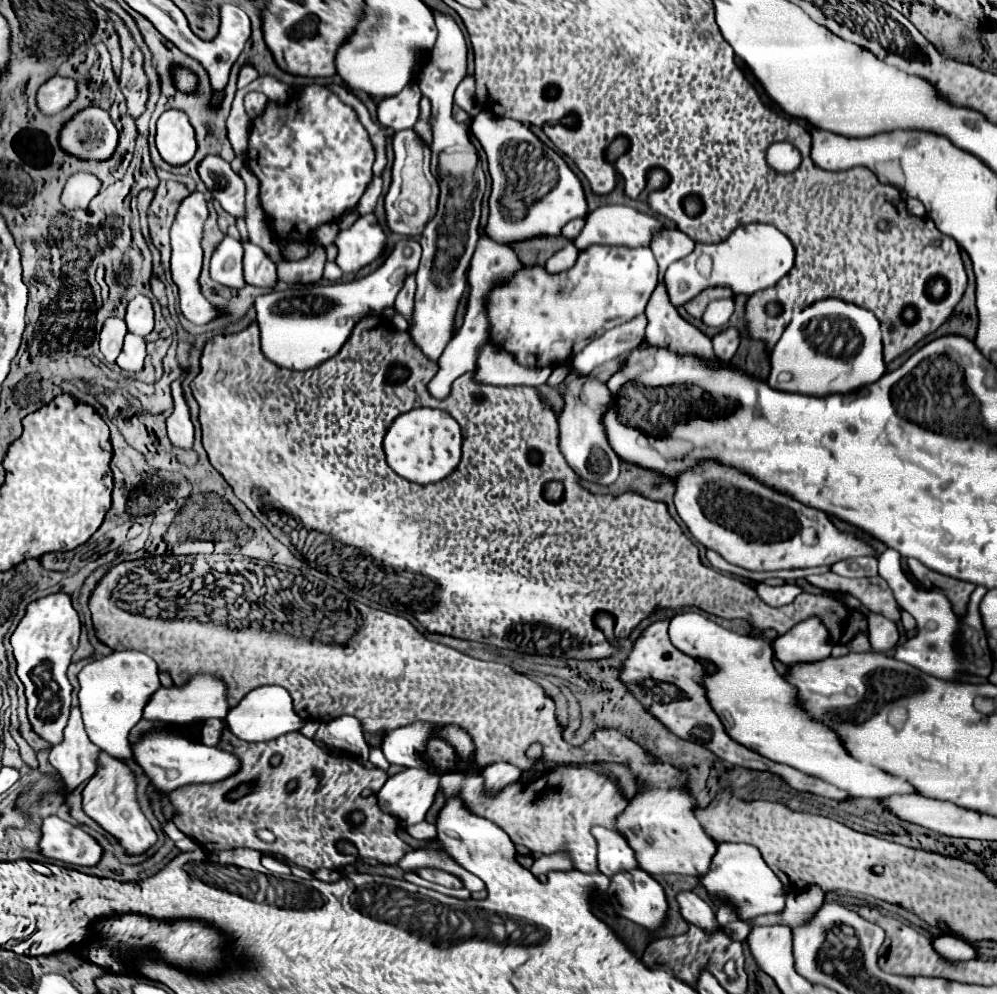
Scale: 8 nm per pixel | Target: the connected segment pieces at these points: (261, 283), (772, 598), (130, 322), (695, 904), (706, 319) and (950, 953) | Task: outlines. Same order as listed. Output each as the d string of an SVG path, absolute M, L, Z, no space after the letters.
M251 241L243 243L245 255L243 255L243 269L245 269L245 281L255 287L273 287L277 283L277 269L275 263Z
M759 583L757 585L757 593L771 607L783 607L783 605L787 605L789 601L793 601L801 593L801 587L799 585L791 585L791 583L785 583L781 587L769 587L765 583Z
M137 295L135 299L131 299L129 307L127 307L125 323L127 323L129 333L139 335L139 337L147 337L153 331L153 325L155 325L151 299L145 297L145 295Z
M681 891L677 895L677 903L681 909L681 915L685 921L705 929L705 931L715 931L719 929L719 923L715 919L715 911L711 909L711 905L707 905L699 895L695 895L693 891Z
M717 299L717 301L709 303L709 307L701 319L709 327L721 327L729 321L731 315L733 315L733 299Z
M943 935L943 937L933 939L933 947L937 949L937 953L941 953L949 961L967 961L977 955L973 945L969 945L963 939L951 937L951 935Z

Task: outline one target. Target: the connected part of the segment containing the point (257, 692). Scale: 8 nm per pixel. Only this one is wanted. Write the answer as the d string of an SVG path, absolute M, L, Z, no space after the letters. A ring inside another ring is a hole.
M263 685L249 691L237 707L229 709L225 719L231 733L243 741L271 741L285 733L299 731L303 727L303 719L293 709L291 695L279 685Z

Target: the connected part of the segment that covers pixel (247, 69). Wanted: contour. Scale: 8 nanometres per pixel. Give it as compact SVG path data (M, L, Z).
M245 63L245 65L241 67L241 71L239 71L237 87L239 87L239 89L243 89L243 87L245 87L245 85L249 85L257 75L259 75L259 73L257 73L257 69L255 69L251 63Z

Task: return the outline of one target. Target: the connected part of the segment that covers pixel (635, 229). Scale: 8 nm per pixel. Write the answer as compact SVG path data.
M603 205L595 211L591 211L585 217L585 227L581 231L581 235L575 239L575 245L579 251L587 249L593 243L601 243L601 245L627 245L627 247L641 247L641 245L649 245L651 241L651 233L659 231L663 225L661 221L657 221L655 217L635 211L627 205Z

